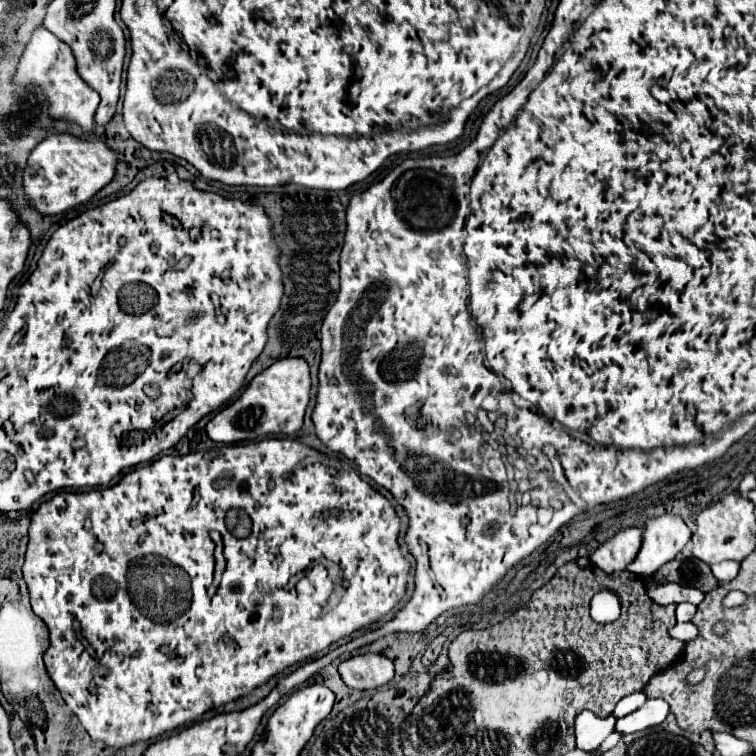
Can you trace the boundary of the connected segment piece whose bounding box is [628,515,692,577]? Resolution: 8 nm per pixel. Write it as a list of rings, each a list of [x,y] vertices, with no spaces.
[[[662,515],[650,519],[644,529],[644,543],[638,559],[628,567],[628,571],[636,575],[652,575],[662,565],[672,561],[692,539],[690,527],[684,523],[682,517]]]

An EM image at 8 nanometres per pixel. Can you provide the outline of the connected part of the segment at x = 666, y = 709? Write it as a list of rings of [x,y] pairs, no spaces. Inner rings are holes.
[[[648,699],[646,707],[634,711],[634,715],[626,715],[616,721],[616,731],[620,733],[634,733],[648,727],[662,725],[670,713],[670,705],[664,699]]]

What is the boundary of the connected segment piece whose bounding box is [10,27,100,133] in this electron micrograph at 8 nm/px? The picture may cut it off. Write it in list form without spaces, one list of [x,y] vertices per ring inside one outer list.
[[[38,27],[26,45],[26,51],[22,53],[16,73],[10,79],[16,87],[38,87],[50,101],[50,119],[54,121],[68,121],[78,125],[82,131],[90,133],[94,127],[94,111],[100,103],[100,97],[94,89],[90,89],[78,75],[76,75],[76,63],[70,47],[62,43],[56,35],[46,31],[46,27]]]

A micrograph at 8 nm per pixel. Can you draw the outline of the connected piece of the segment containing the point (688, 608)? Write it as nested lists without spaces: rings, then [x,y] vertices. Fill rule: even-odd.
[[[680,603],[678,609],[676,609],[676,619],[678,619],[678,623],[686,623],[686,621],[690,621],[690,619],[694,617],[696,611],[698,611],[696,605],[692,605],[692,603]]]

